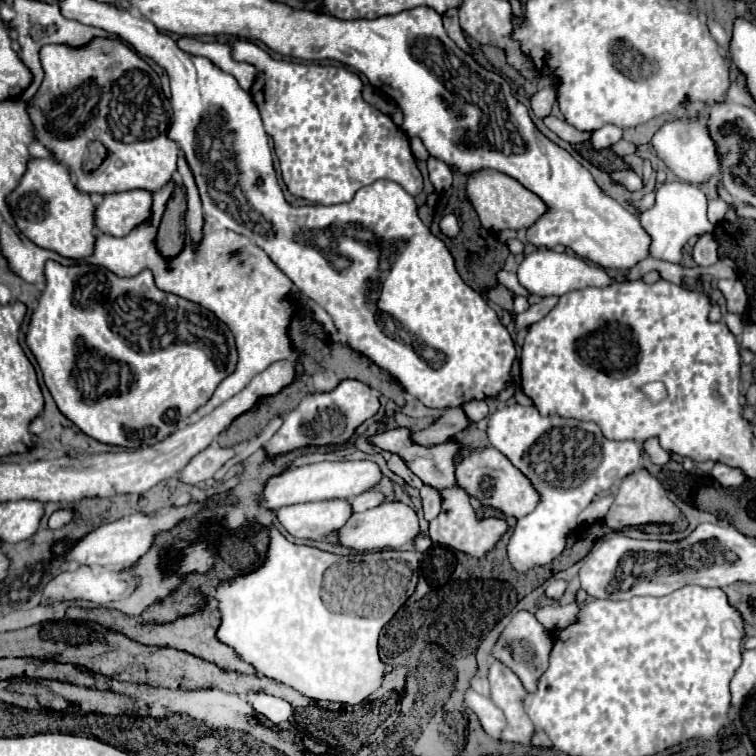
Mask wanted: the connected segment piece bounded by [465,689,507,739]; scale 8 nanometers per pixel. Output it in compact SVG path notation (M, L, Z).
M467 689L465 703L469 709L473 709L477 713L485 733L493 739L501 739L501 733L507 727L507 719L503 715L503 711L499 711L499 707L495 707L495 703L489 697L483 697L483 695L475 693L473 689Z

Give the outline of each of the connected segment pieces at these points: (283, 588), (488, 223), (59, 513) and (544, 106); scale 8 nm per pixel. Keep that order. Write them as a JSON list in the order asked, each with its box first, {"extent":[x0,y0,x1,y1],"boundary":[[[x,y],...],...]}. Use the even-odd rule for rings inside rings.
[{"extent":[215,529,417,705],"boundary":[[[269,529],[269,535],[271,541],[263,565],[249,575],[217,587],[215,597],[223,615],[217,639],[233,647],[239,657],[251,663],[261,675],[281,681],[309,699],[359,705],[383,683],[387,665],[379,657],[379,633],[415,591],[417,553],[389,551],[389,563],[399,563],[400,575],[397,569],[382,566],[381,562],[387,561],[387,551],[341,556],[315,547],[293,545],[277,529]]]},{"extent":[467,169,547,231],"boundary":[[[491,169],[469,175],[467,199],[473,203],[483,227],[491,229],[491,231],[529,229],[531,225],[535,225],[539,221],[541,215],[547,213],[547,205],[533,191],[525,189],[517,179],[513,179],[505,173],[499,173],[499,171],[491,171]]]},{"extent":[47,507,75,529],"boundary":[[[65,507],[65,509],[53,511],[47,525],[49,525],[49,529],[61,529],[61,527],[67,527],[69,523],[73,523],[73,519],[75,519],[75,509]]]},{"extent":[531,85,557,119],"boundary":[[[549,85],[549,87],[539,89],[539,91],[531,97],[531,109],[533,109],[533,113],[535,113],[539,119],[543,119],[545,115],[551,113],[551,107],[553,107],[555,99],[557,99],[557,85]]]}]

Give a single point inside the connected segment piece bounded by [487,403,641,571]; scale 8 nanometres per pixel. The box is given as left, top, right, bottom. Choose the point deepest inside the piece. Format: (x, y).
(563, 458)

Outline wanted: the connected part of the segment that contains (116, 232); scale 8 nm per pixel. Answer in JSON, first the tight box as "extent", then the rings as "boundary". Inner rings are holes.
{"extent":[95,189,153,237],"boundary":[[[145,189],[105,195],[103,203],[95,209],[95,225],[99,231],[113,237],[129,235],[137,225],[153,215],[153,195]]]}

